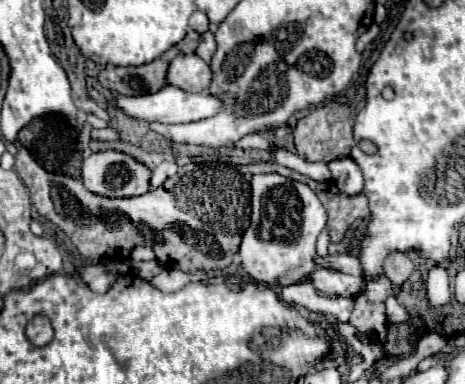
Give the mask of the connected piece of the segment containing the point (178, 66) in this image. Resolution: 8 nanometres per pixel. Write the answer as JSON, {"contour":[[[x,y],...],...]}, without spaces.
{"contour":[[[196,54],[176,56],[166,72],[166,82],[170,86],[184,88],[184,92],[204,92],[208,90],[210,80],[210,66]]]}

